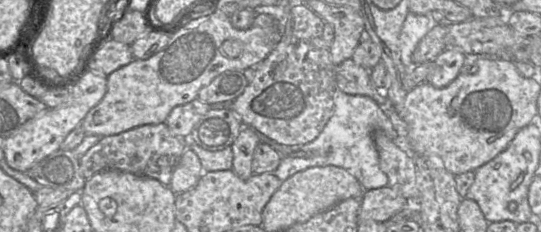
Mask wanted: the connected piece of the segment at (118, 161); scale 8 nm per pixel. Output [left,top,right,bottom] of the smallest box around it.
[80,123,188,186]

